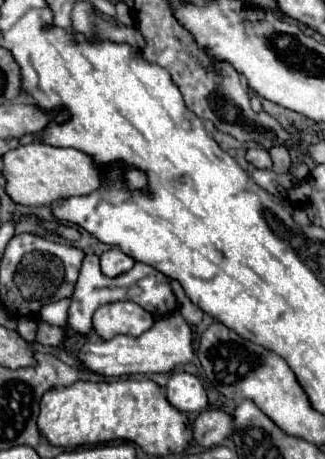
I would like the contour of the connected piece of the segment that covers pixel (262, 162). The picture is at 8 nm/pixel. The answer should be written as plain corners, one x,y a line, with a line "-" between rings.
251,147
247,151
247,161
257,169
271,169
273,167
271,155
263,147

